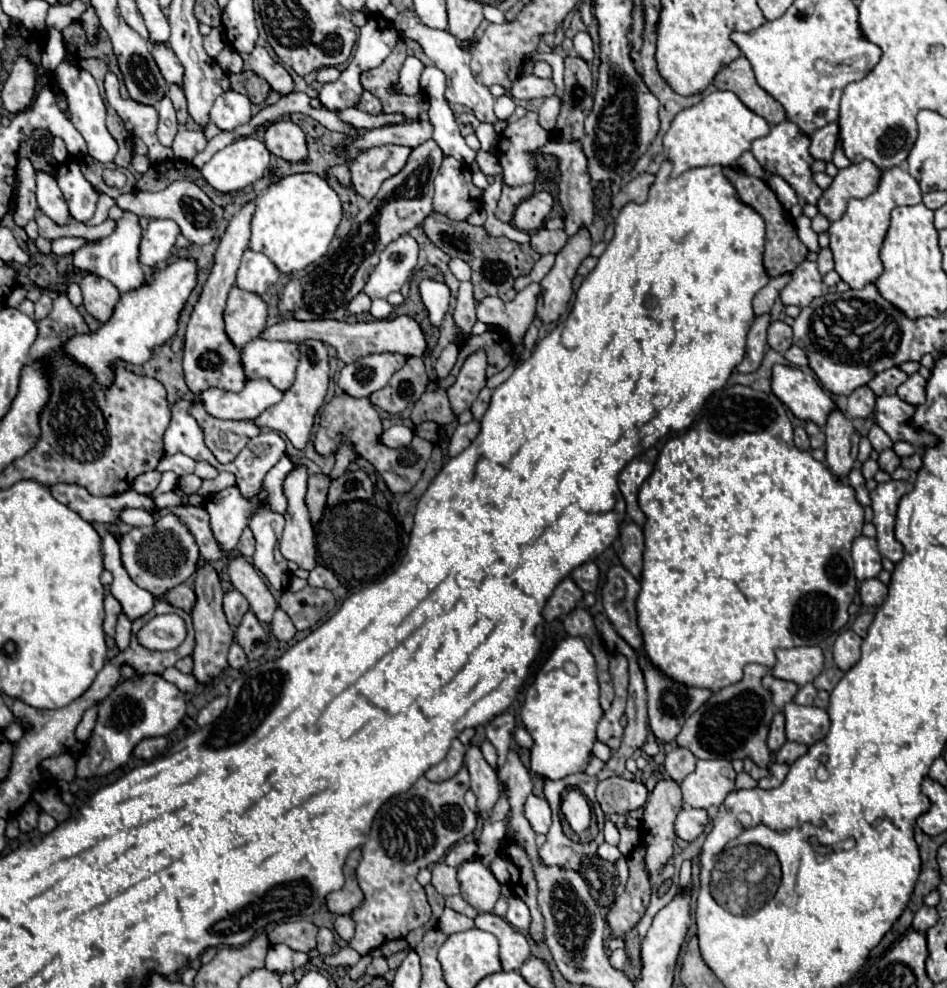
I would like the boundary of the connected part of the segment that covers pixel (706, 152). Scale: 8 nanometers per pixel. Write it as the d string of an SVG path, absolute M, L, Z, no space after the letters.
M716 90L698 104L676 114L662 142L676 172L684 172L698 166L734 166L740 154L750 150L752 140L762 138L768 130L770 124L762 116L748 110L734 92Z

